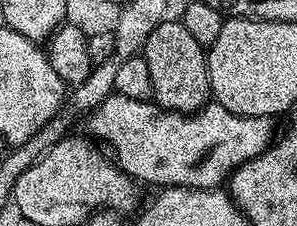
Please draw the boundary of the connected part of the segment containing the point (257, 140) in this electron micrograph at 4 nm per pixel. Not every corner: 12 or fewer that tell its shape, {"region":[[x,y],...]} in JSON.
{"region":[[115,92],[87,118],[137,183],[223,187],[272,118]]}

